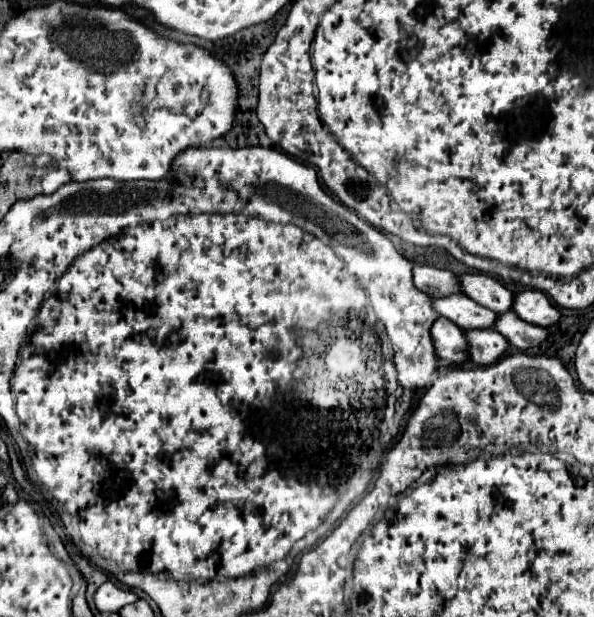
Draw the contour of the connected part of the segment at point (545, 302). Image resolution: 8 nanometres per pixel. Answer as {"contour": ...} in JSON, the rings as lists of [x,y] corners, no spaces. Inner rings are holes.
{"contour":[[[525,290],[515,294],[513,312],[517,312],[521,320],[543,328],[551,328],[561,320],[561,312],[539,290]]]}

